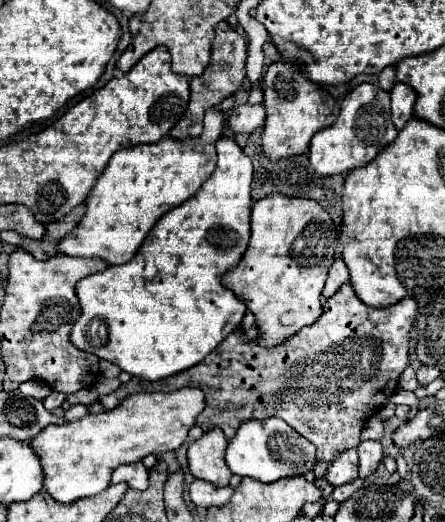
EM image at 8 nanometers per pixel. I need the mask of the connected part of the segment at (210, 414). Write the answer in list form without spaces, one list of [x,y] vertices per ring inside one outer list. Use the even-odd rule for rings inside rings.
[[[347,282],[327,299],[323,306],[323,314],[313,326],[299,330],[297,334],[293,334],[275,348],[261,346],[259,340],[249,340],[245,332],[235,330],[197,366],[157,382],[131,378],[127,384],[121,384],[115,392],[99,396],[99,404],[105,410],[111,410],[117,408],[127,396],[135,392],[151,390],[171,392],[177,390],[179,386],[197,386],[205,392],[205,410],[197,416],[197,424],[205,432],[217,426],[231,440],[243,420],[279,416],[293,430],[297,430],[301,436],[305,436],[311,444],[317,446],[317,462],[325,462],[327,466],[331,466],[337,454],[341,454],[347,448],[359,446],[365,422],[371,416],[375,416],[381,410],[381,406],[385,406],[385,402],[395,394],[399,376],[409,366],[409,332],[415,314],[417,314],[415,298],[403,298],[401,302],[387,308],[369,308],[357,298],[355,290]]]

